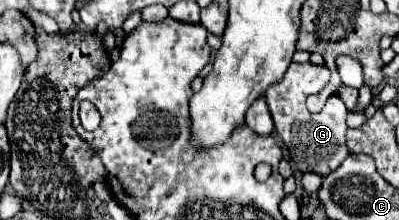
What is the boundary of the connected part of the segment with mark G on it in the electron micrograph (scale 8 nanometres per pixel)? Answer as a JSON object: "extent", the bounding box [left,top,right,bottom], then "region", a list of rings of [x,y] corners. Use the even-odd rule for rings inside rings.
{"extent":[266,62,350,176],"region":[[[292,62],[290,68],[286,70],[286,76],[278,82],[278,84],[272,84],[268,90],[266,90],[266,102],[268,102],[268,108],[270,108],[270,114],[274,118],[274,126],[276,126],[276,132],[280,134],[280,138],[284,140],[284,144],[288,146],[288,152],[290,152],[290,158],[292,162],[300,168],[300,172],[316,172],[320,176],[328,176],[332,170],[336,170],[344,158],[350,154],[346,150],[346,106],[344,102],[338,98],[338,96],[330,96],[330,100],[326,102],[326,106],[318,112],[318,114],[310,114],[308,108],[306,108],[306,98],[310,94],[316,94],[320,92],[330,80],[330,70],[326,66],[316,66],[312,62],[306,62],[306,64],[296,64]]]}

